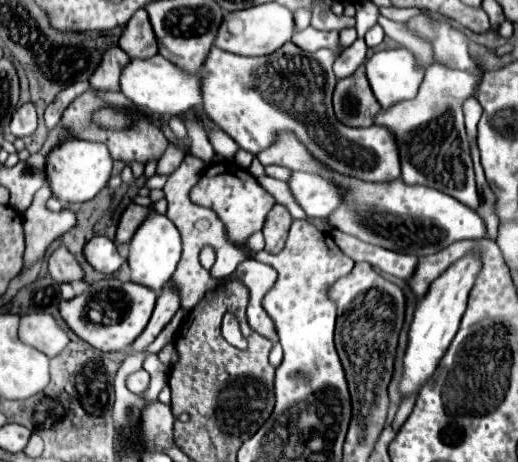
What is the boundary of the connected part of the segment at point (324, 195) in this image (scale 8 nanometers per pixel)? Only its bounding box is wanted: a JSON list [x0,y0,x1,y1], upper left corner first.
[289,172,345,218]

